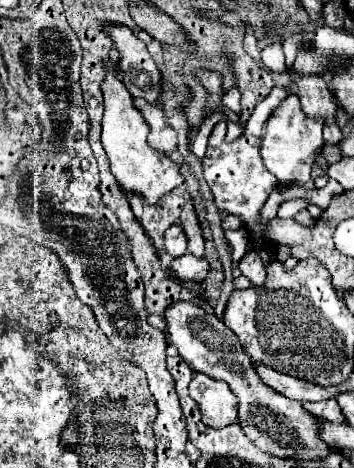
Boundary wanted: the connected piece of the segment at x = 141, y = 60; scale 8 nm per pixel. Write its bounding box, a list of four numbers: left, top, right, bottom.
[105,24,161,104]

